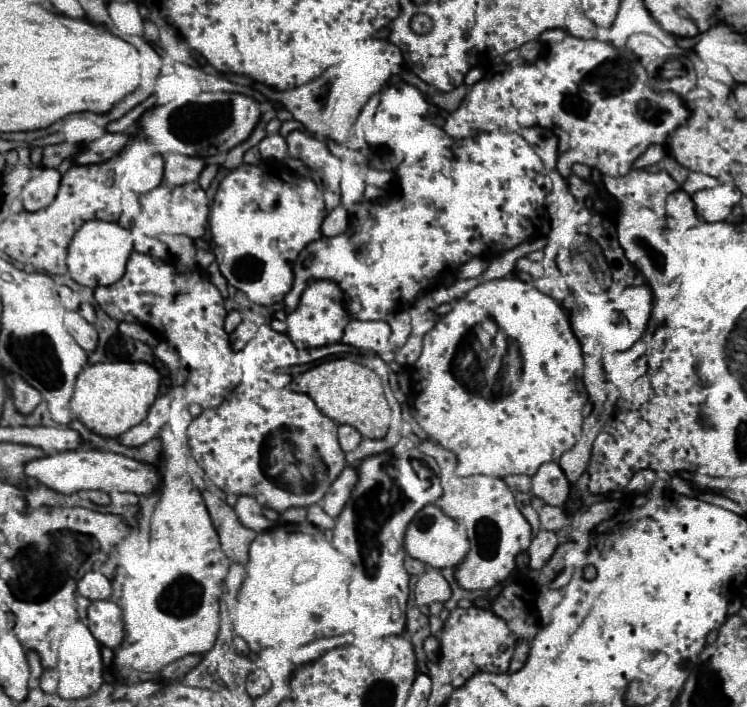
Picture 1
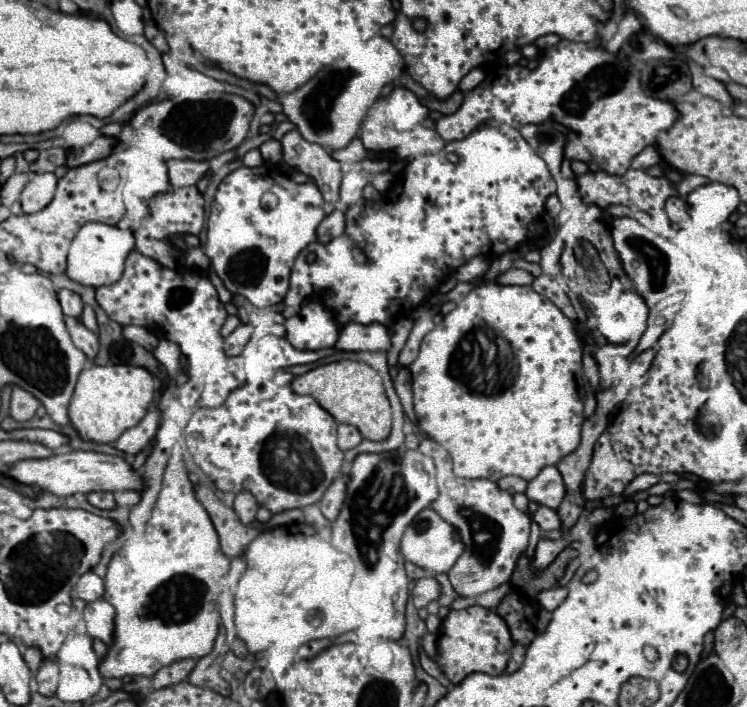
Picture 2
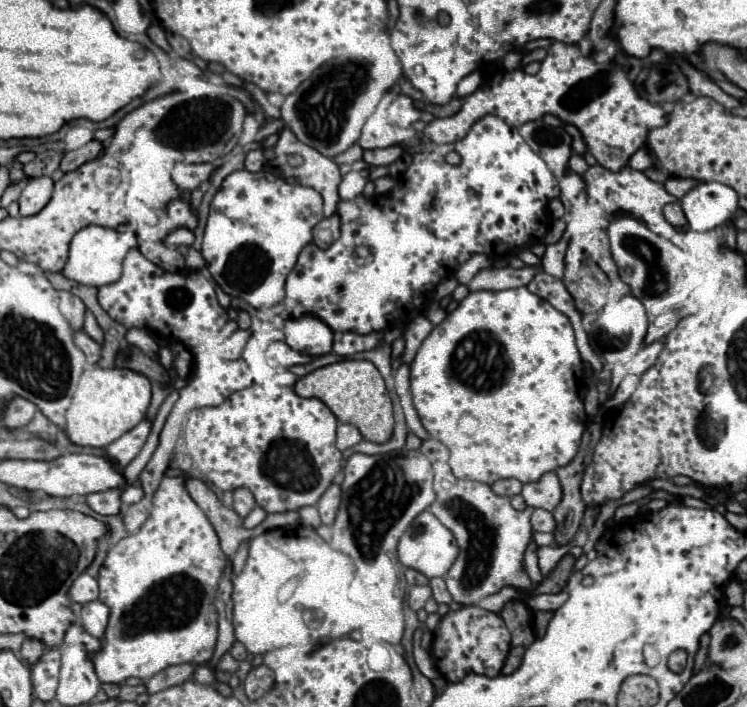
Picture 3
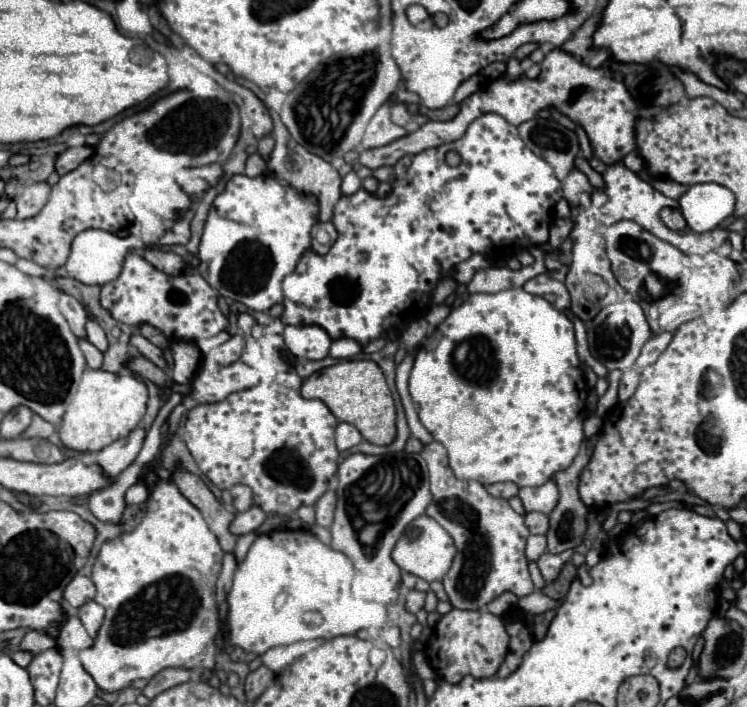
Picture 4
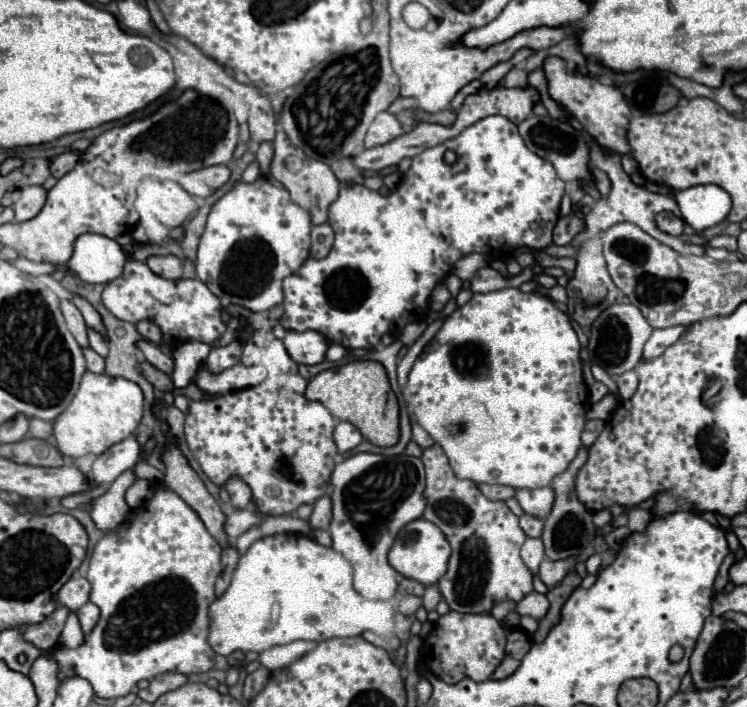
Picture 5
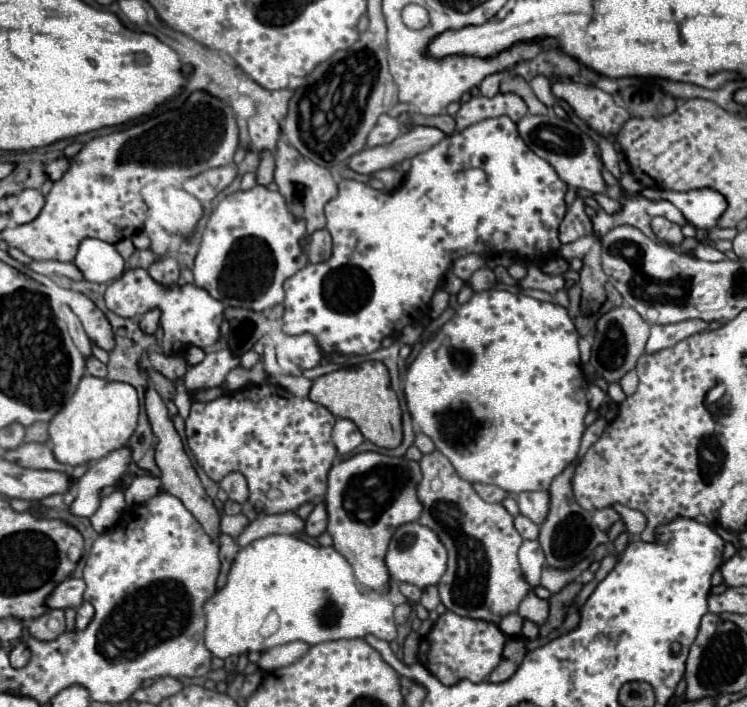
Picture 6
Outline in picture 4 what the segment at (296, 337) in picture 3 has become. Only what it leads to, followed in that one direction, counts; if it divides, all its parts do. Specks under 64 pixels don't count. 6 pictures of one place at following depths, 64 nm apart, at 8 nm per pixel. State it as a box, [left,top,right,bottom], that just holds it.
[284,324,332,360]

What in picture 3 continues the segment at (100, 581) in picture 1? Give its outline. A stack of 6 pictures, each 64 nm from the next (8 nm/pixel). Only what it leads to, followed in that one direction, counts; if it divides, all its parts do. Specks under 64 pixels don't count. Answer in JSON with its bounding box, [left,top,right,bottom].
[70,574,98,604]

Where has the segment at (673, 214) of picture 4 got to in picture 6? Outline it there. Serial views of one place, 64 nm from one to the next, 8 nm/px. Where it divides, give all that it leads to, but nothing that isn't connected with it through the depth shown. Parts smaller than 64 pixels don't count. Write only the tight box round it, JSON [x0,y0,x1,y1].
[652,216,684,244]

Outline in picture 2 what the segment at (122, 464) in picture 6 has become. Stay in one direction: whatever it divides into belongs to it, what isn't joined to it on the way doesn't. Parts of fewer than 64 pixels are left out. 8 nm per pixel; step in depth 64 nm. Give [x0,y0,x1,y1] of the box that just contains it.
[114,418,158,456]

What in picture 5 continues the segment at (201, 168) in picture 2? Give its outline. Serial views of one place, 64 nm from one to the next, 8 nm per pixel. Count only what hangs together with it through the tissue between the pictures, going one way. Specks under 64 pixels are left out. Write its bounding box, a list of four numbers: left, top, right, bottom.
[178,164,230,198]

